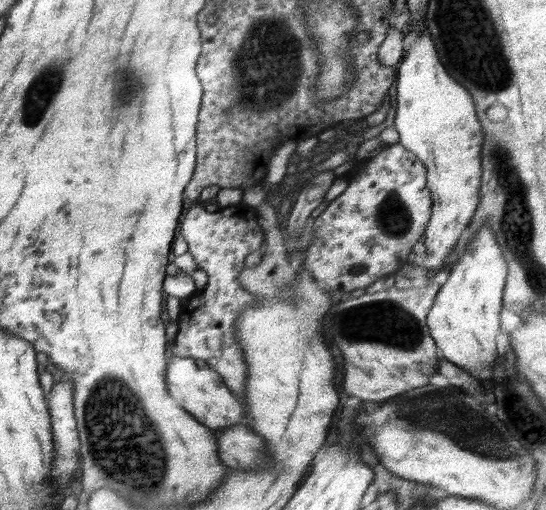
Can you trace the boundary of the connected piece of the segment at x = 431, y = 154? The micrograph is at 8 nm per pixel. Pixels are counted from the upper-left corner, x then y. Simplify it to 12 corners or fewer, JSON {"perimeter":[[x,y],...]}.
{"perimeter":[[429,29],[397,65],[394,127],[427,168],[436,274],[471,223],[484,132]]}

